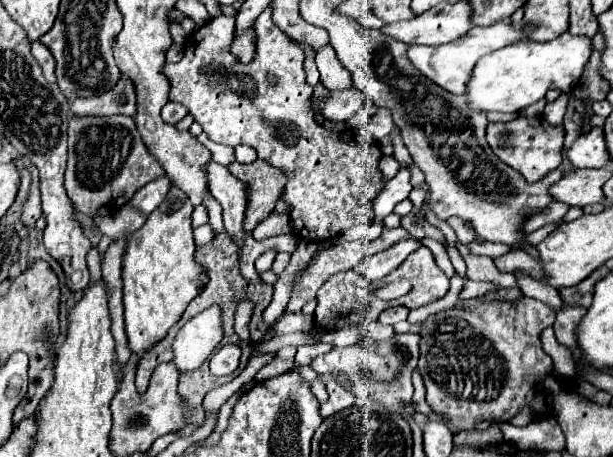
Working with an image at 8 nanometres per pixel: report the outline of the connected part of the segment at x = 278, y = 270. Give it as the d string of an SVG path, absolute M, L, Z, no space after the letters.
M278 252L274 259L273 267L271 267L271 271L273 271L275 275L281 275L281 273L285 271L285 267L289 265L289 259L291 259L289 253Z

